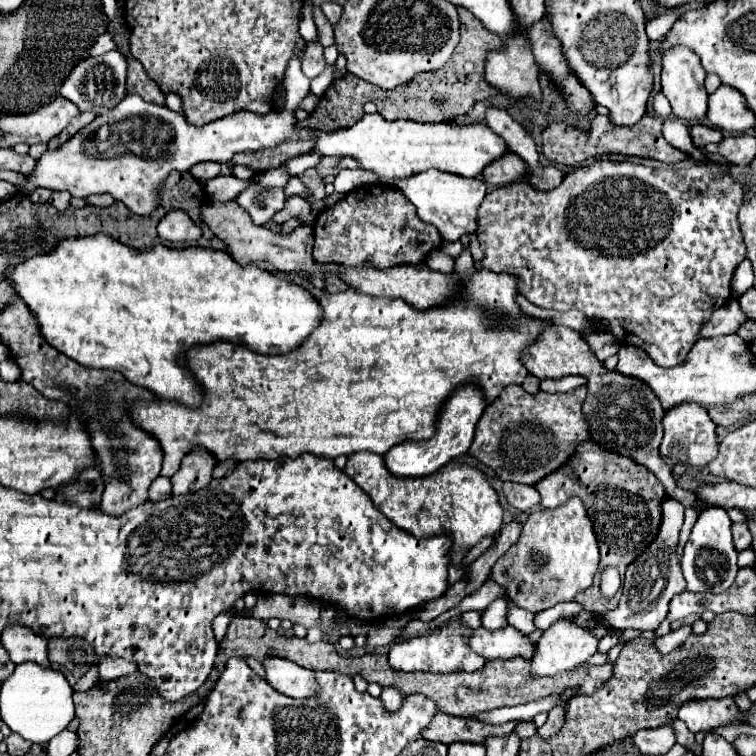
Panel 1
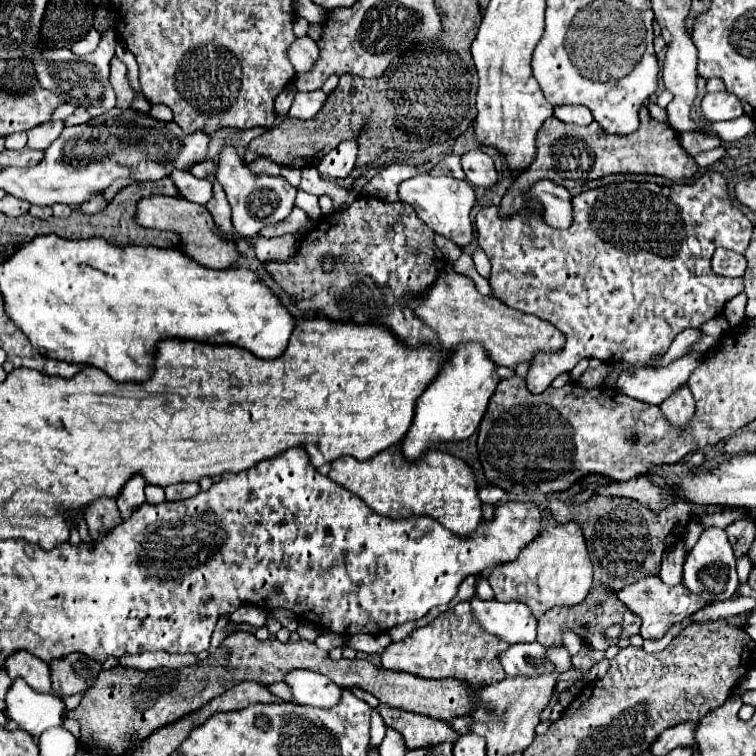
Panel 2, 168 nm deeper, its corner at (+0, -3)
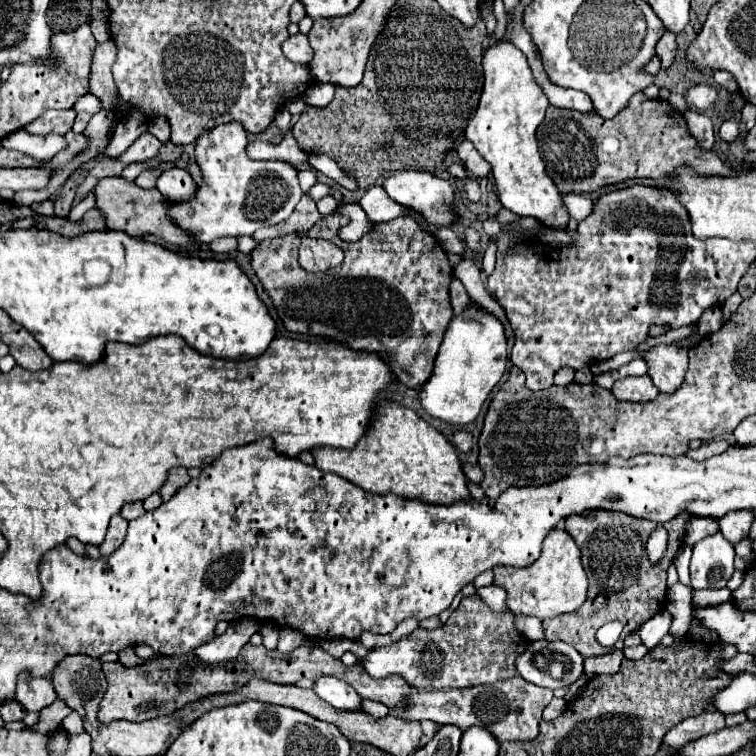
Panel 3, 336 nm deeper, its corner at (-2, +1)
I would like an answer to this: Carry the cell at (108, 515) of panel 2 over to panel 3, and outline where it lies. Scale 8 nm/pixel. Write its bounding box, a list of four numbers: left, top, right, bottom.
[99,515,127,557]

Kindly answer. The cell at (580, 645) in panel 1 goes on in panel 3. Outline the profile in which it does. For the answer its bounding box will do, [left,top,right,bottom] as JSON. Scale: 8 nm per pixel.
[399,677,553,743]

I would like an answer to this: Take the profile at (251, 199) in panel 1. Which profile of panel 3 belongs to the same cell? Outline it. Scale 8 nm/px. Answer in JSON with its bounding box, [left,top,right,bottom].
[169,121,303,247]

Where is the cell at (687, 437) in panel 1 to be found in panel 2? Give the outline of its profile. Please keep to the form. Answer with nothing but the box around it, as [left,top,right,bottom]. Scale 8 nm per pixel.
[659,387,695,429]

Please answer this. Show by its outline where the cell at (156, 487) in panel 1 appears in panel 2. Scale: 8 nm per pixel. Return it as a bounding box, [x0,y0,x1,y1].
[145,485,165,505]

